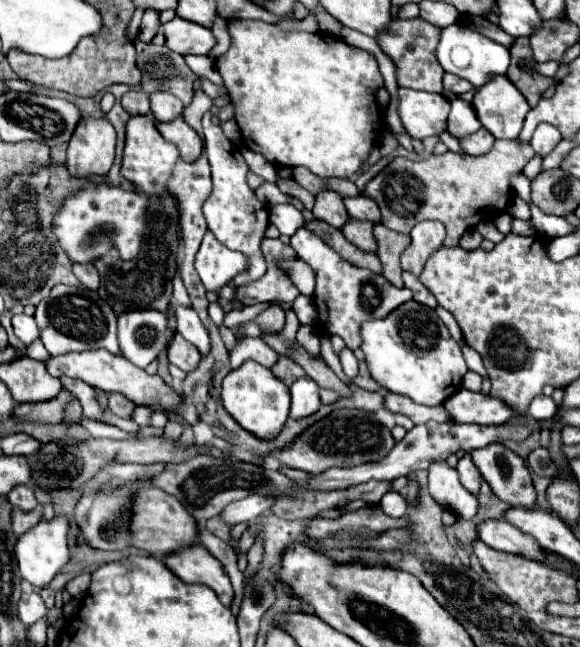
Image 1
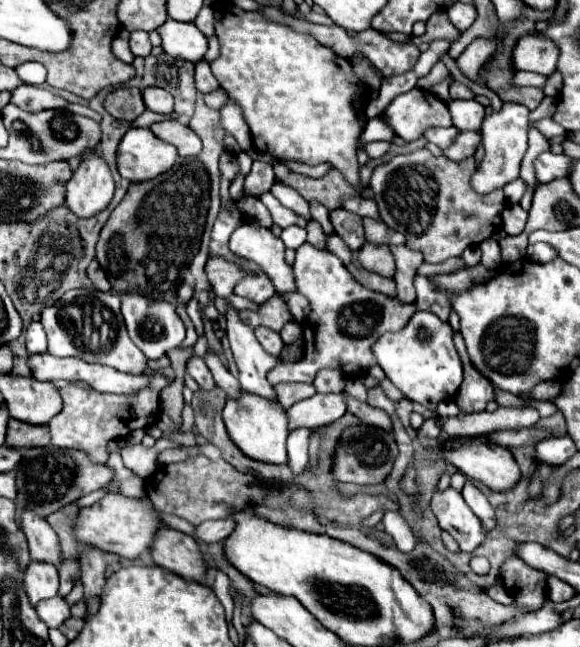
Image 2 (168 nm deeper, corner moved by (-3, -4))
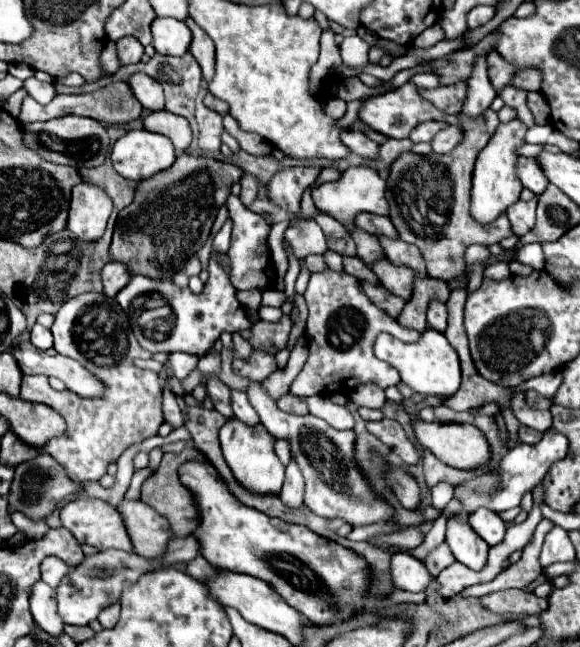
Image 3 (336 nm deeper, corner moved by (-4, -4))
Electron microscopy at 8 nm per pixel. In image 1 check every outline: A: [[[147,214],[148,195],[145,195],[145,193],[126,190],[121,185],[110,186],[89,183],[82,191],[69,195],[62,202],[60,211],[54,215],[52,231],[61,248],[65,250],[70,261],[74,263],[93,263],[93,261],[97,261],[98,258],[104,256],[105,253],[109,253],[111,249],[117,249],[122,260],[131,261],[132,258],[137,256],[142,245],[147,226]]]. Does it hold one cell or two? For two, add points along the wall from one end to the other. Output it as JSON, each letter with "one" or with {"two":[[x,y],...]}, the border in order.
{"A":"one"}

